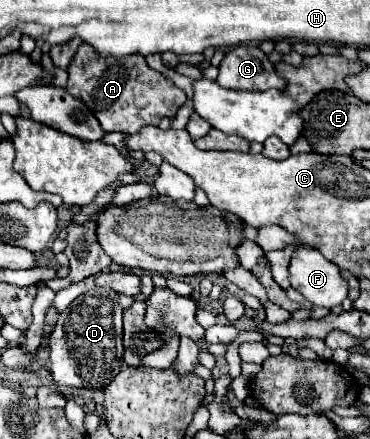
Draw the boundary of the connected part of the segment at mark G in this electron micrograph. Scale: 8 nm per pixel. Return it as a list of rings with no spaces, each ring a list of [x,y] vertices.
[[[236,46],[232,48],[222,64],[220,64],[218,84],[232,90],[284,90],[286,80],[276,76],[274,64],[268,60],[268,56],[256,46]]]

